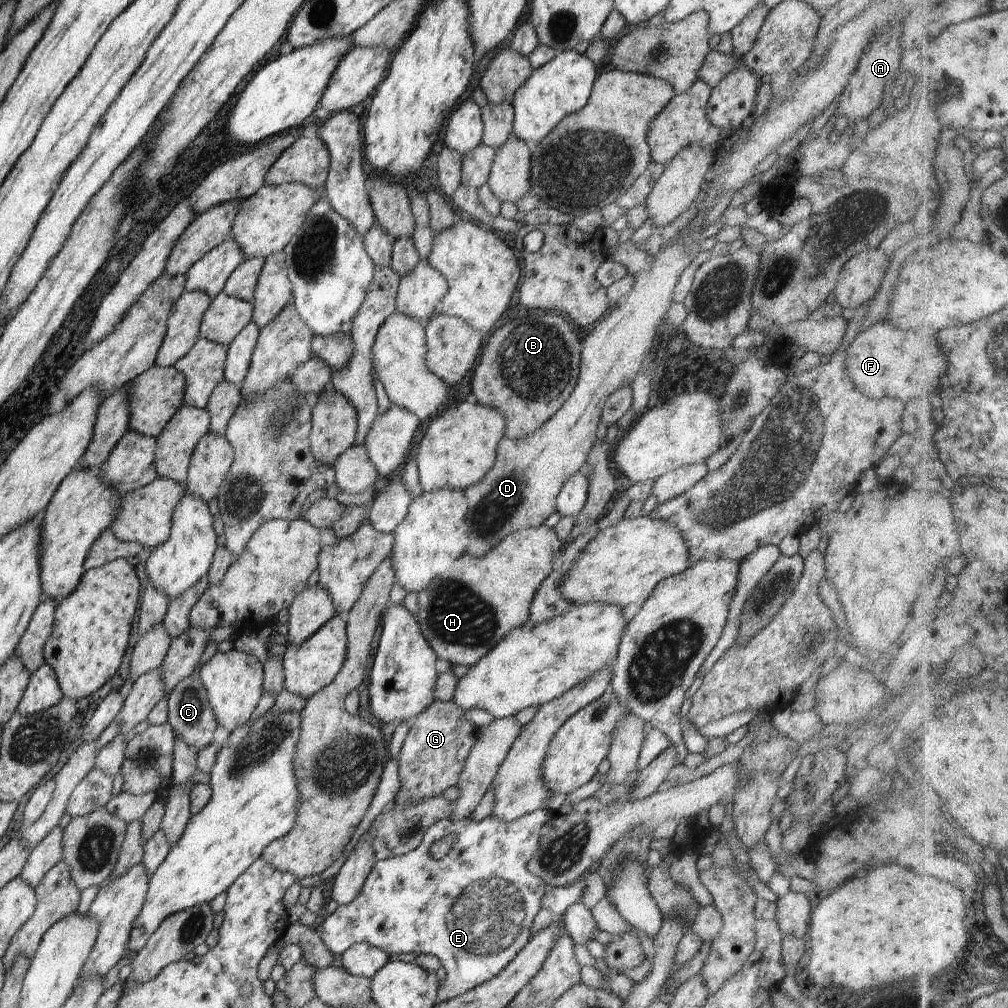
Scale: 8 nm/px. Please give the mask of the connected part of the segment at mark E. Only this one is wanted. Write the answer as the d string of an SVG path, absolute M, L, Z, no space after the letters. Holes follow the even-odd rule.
M540 809L512 822L502 822L494 815L481 822L469 817L464 820L438 820L424 832L418 848L374 864L362 892L350 904L338 906L336 912L324 919L320 933L322 942L336 958L354 944L362 942L384 950L389 956L408 952L436 956L446 970L446 978L438 988L438 1003L485 984L509 966L533 938L532 924L541 910L540 900L549 887L528 871L527 864L538 850L542 838L550 832L552 816L552 812ZM448 834L456 836L452 850L442 860L434 860L430 856L430 846Z

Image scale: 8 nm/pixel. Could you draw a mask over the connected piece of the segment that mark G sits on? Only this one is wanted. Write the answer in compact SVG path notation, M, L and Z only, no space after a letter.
M434 701L430 708L426 708L409 724L410 731L398 759L398 776L402 786L393 803L388 804L383 812L394 808L393 804L406 806L408 802L422 802L424 798L441 796L444 790L458 785L464 762L478 738L478 729L464 718L464 710L453 701Z

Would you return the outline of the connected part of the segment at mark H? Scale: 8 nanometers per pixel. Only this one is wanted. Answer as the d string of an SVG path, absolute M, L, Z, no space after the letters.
M548 526L520 529L508 534L498 546L488 550L482 558L472 558L470 554L462 554L446 573L434 578L434 582L430 582L426 590L418 592L420 608L415 620L436 657L446 660L452 666L472 667L492 648L498 646L498 642L506 634L528 624L534 596L542 582L553 572L553 559L564 545L554 530Z

